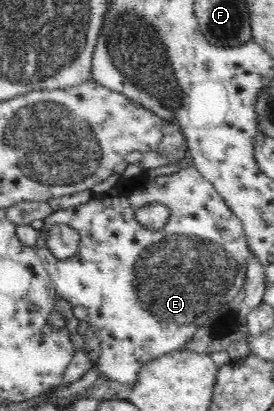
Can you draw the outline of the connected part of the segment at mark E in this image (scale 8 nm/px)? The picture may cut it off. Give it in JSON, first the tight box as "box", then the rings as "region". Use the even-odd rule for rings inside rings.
{"box":[36,164,250,390],"region":[[[186,164],[182,166],[179,172],[174,174],[168,174],[166,176],[154,176],[146,175],[144,171],[139,171],[137,175],[131,179],[122,179],[120,183],[112,187],[108,192],[102,193],[100,196],[94,196],[90,202],[82,204],[80,206],[74,206],[66,210],[53,211],[50,216],[44,219],[44,225],[38,231],[38,242],[36,242],[36,255],[42,261],[42,265],[45,266],[48,275],[51,277],[52,283],[56,294],[60,298],[64,298],[73,307],[84,306],[89,311],[90,326],[94,326],[96,333],[102,337],[101,353],[95,360],[95,369],[98,371],[98,375],[102,378],[110,379],[110,381],[120,382],[122,385],[126,385],[128,389],[132,390],[136,387],[138,382],[138,376],[141,374],[140,370],[150,364],[152,360],[160,358],[160,356],[168,354],[175,350],[182,350],[182,345],[194,334],[195,328],[198,325],[202,325],[204,320],[208,319],[212,312],[218,310],[222,306],[226,306],[231,299],[236,298],[238,293],[244,288],[247,276],[247,260],[250,254],[250,250],[247,247],[246,235],[243,231],[243,224],[239,218],[232,212],[232,209],[225,203],[223,198],[217,193],[214,185],[208,182],[195,166]],[[154,201],[160,201],[166,206],[170,207],[170,222],[164,226],[164,230],[158,230],[158,232],[152,232],[148,228],[142,228],[138,222],[134,222],[134,211],[137,208],[143,207],[153,203]],[[56,223],[64,223],[73,229],[78,230],[80,233],[80,247],[78,253],[71,258],[60,260],[50,252],[50,248],[46,246],[46,240],[44,237],[51,229],[52,225]]]}

